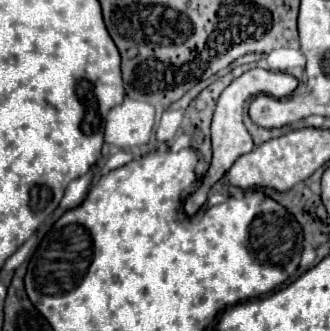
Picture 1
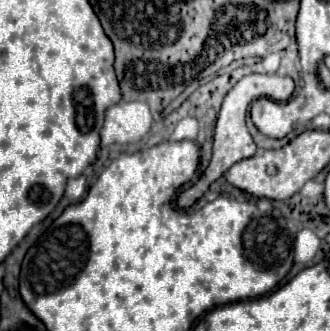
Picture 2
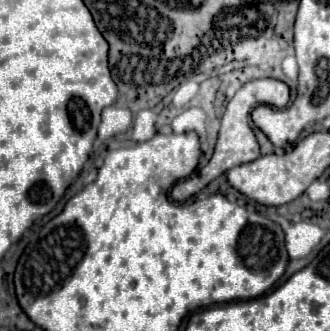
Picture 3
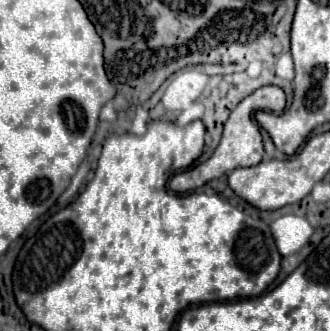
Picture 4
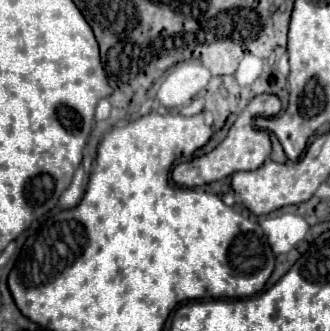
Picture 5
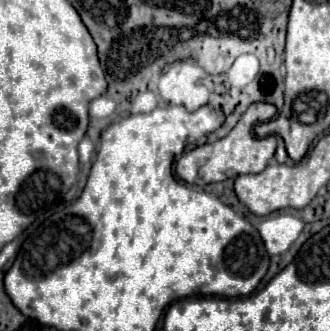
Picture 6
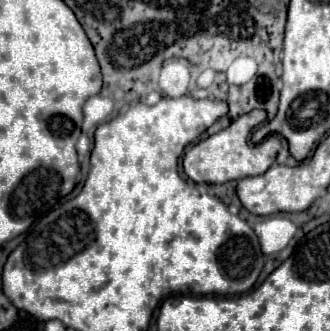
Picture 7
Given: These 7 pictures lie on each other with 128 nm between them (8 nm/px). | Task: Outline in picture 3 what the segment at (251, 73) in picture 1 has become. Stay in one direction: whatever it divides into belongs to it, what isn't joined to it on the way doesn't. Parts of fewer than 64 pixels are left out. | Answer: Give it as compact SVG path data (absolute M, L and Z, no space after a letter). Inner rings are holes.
M258 78L258 80L250 80L246 82L236 94L234 98L228 102L226 106L226 112L222 116L222 122L220 122L220 132L218 132L218 140L216 140L216 148L214 148L214 156L212 160L202 168L198 170L198 178L186 178L186 180L180 180L170 196L172 200L176 202L186 202L190 200L194 194L198 194L200 190L204 190L214 178L226 174L230 168L238 166L238 164L244 164L244 162L252 162L260 156L260 148L258 148L258 142L254 138L254 132L248 124L248 114L258 106L258 104L268 104L268 106L276 106L276 108L284 108L290 100L290 88L286 82L282 80L274 80L274 78Z

